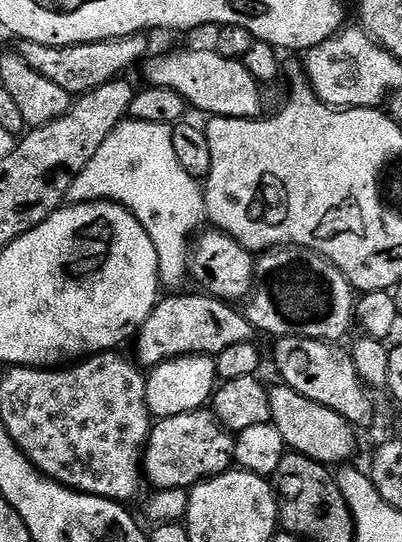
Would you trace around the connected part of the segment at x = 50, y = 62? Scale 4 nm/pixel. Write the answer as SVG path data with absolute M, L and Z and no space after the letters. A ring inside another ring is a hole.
M137 34L123 36L121 40L103 40L93 44L75 44L65 48L42 46L42 42L20 40L18 51L26 62L26 66L38 70L38 74L42 74L42 78L54 82L54 86L62 86L62 90L66 90L74 98L79 98L106 82L123 77L127 73L124 71L134 67L136 63L139 65L149 55L148 44L144 40L147 39L143 35Z

